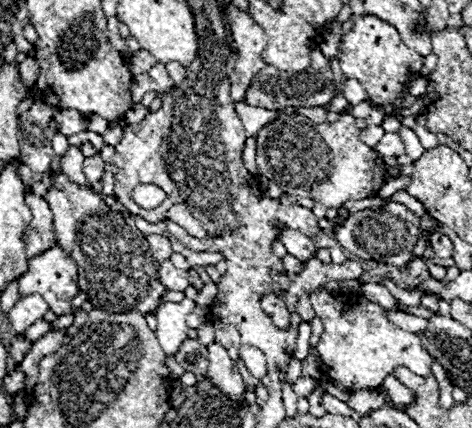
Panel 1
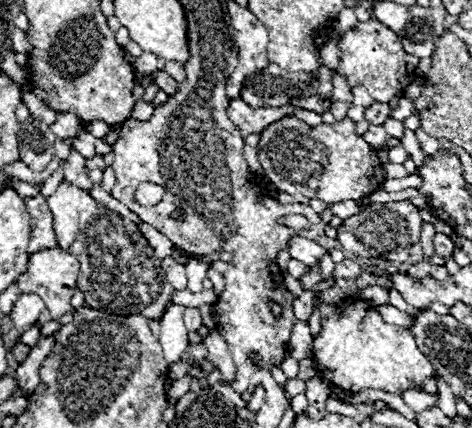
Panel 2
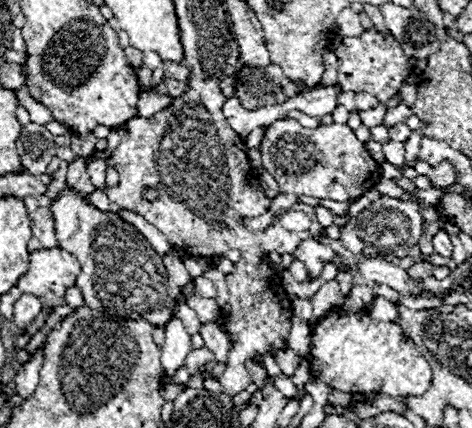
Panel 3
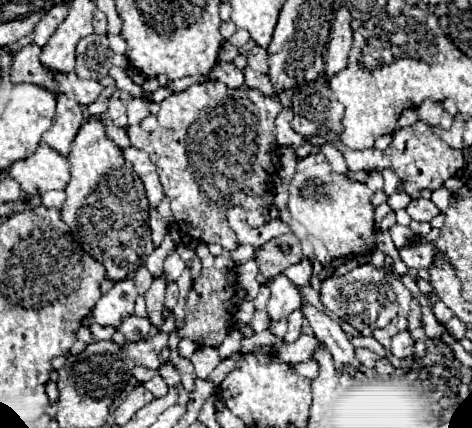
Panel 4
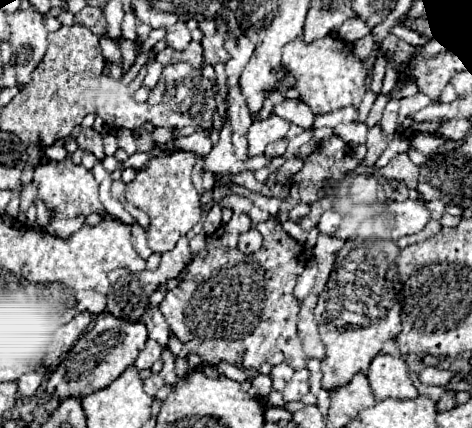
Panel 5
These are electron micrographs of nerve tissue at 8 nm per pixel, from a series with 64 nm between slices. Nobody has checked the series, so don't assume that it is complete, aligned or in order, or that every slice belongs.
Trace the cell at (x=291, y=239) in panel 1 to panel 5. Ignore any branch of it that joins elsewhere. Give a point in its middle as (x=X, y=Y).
(x=262, y=133)

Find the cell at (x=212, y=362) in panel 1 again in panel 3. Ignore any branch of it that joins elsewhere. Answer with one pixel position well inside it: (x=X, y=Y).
(x=215, y=338)

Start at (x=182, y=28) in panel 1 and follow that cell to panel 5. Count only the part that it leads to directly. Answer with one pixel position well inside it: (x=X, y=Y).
(x=114, y=412)

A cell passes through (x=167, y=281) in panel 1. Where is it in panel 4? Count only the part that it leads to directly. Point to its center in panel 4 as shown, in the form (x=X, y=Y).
(x=158, y=231)

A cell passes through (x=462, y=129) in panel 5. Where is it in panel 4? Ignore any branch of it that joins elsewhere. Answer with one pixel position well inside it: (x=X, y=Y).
(x=137, y=399)

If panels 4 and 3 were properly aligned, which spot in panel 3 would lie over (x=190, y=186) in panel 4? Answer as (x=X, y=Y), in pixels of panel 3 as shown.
(x=182, y=213)

